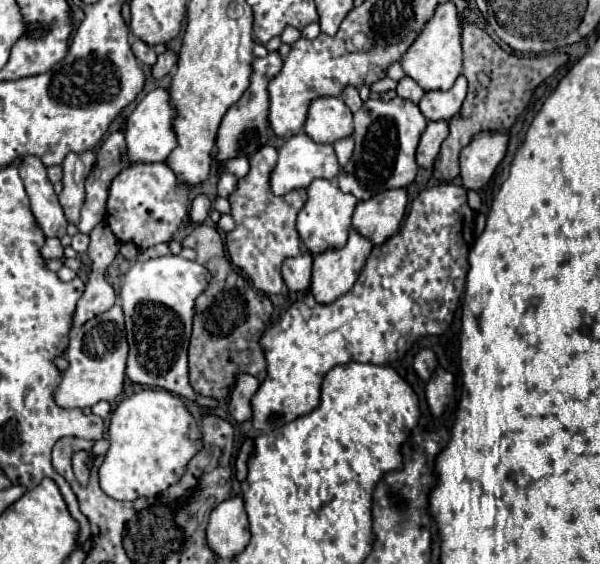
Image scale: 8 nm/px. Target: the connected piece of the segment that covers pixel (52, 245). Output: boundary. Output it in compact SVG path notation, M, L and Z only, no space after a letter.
M45 239L45 245L41 247L43 259L61 259L63 257L63 245L59 239Z

